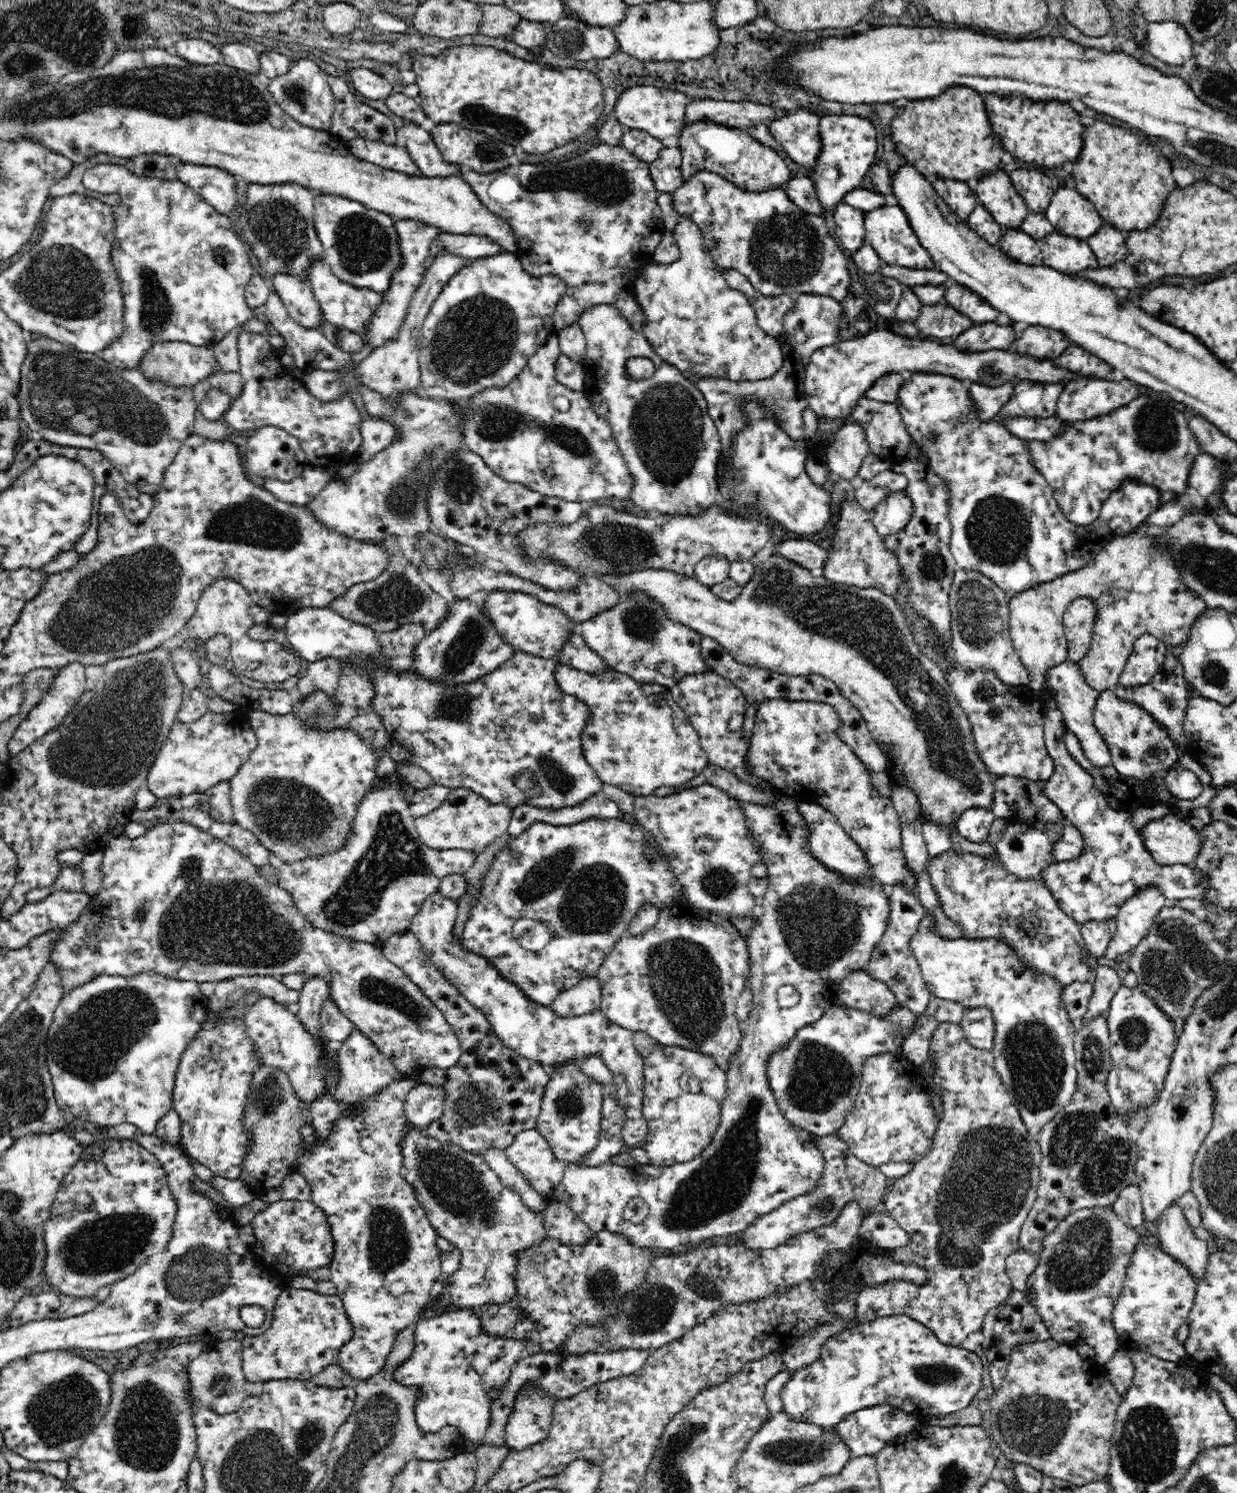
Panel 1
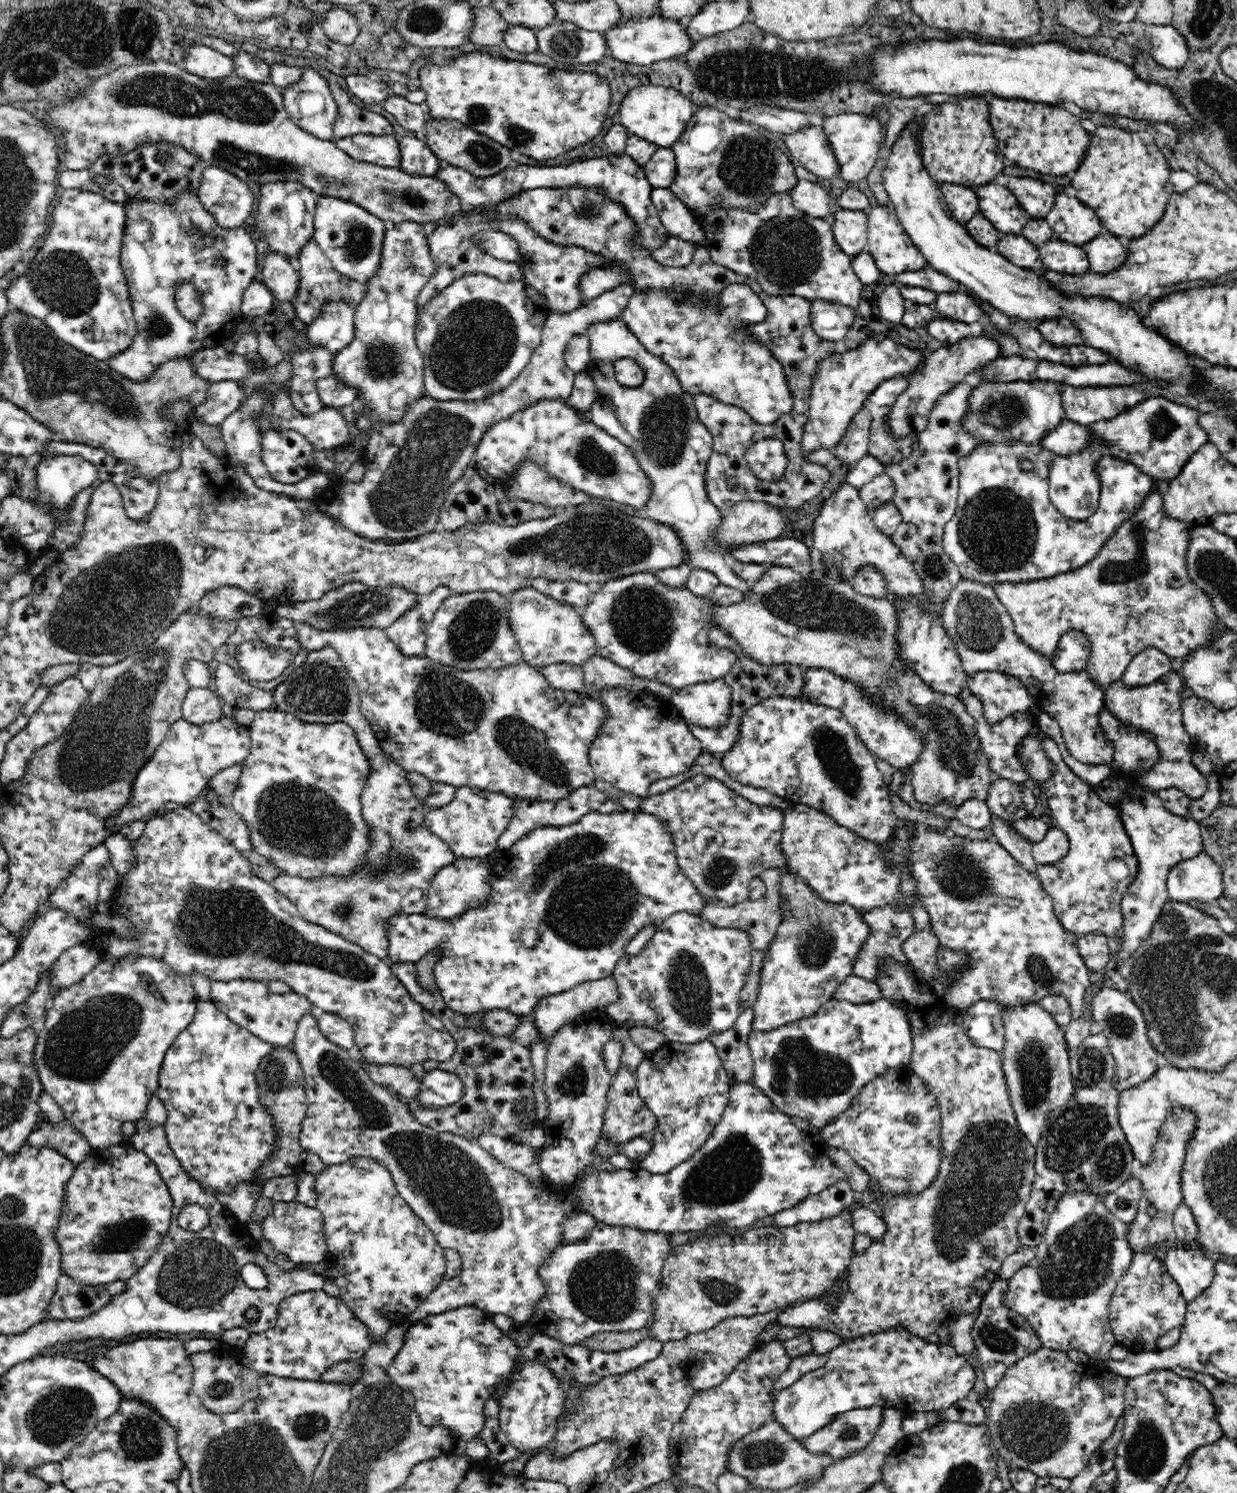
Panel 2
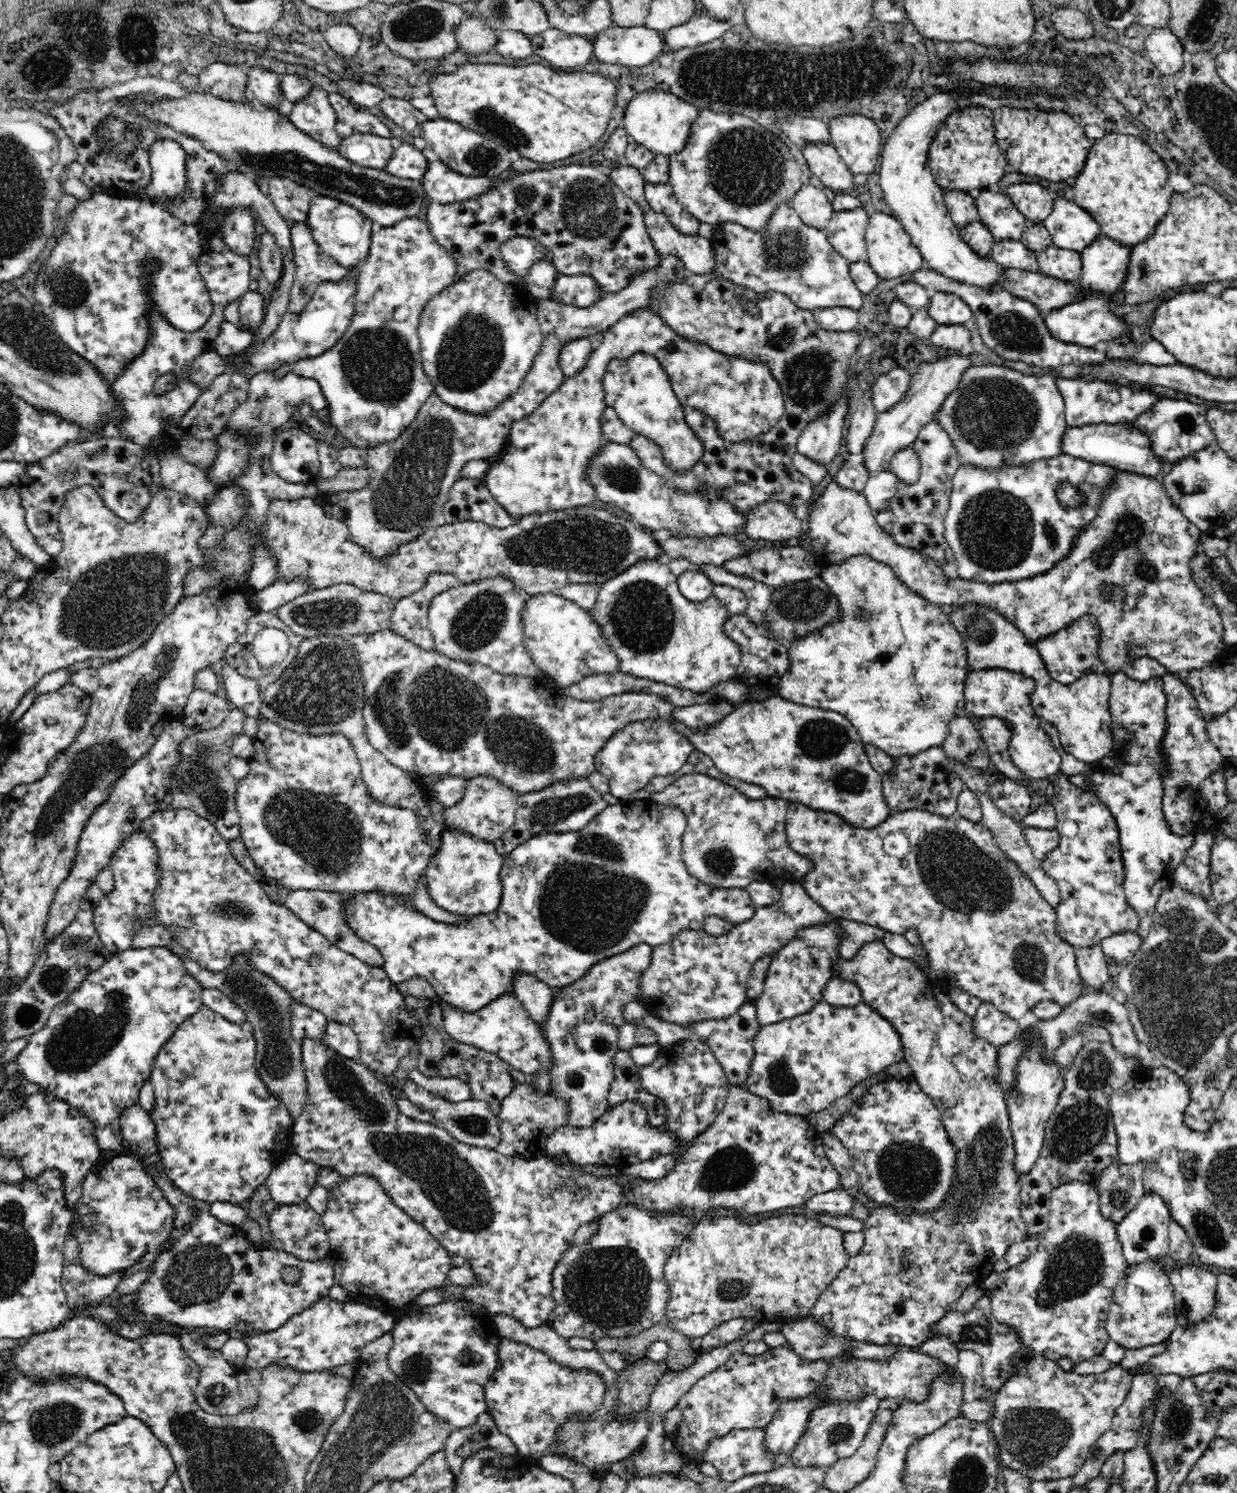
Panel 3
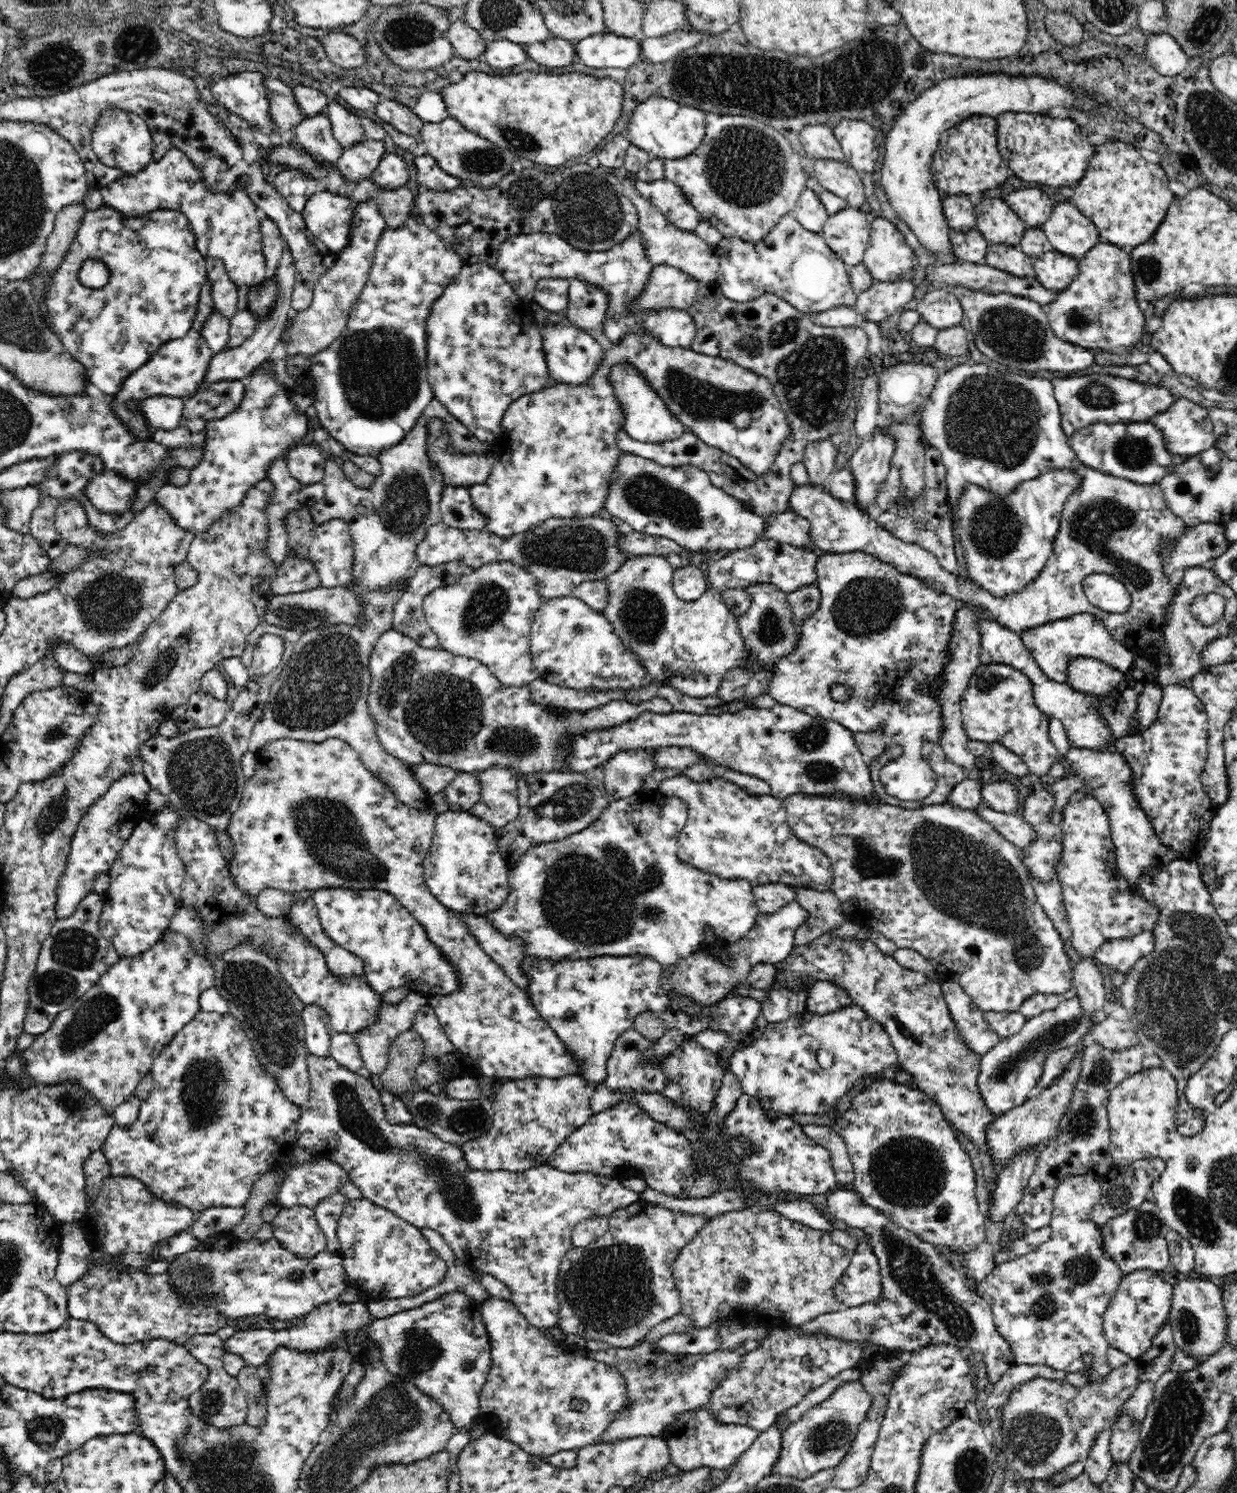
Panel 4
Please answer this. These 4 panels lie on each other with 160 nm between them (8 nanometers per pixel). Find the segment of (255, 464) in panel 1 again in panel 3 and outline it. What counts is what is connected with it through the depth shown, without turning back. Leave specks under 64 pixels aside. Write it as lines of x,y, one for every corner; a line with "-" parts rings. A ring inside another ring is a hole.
303,428
278,430
273,440
272,468
289,483
316,483
321,474
318,443

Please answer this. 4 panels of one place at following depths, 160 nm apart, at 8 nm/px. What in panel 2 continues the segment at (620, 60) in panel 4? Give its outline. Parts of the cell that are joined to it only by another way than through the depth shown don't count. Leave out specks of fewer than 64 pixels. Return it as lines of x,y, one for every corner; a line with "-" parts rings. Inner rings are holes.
658,10
650,17
623,20
614,28
606,30
603,35
606,48
610,50
612,57
628,64
640,64
640,66
650,66
654,62
686,54
694,42
686,33
684,22
678,22
674,18
662,18

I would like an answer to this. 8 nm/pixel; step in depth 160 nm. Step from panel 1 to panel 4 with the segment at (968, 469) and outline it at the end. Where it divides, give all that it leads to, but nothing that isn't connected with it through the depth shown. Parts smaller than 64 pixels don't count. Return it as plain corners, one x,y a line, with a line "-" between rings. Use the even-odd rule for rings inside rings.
1052,469
1034,479
1022,481
1009,495
1003,497
998,497
978,485
967,486
965,493
958,498
954,533
965,550
965,564
970,581
991,592
995,598
1018,594
1030,582
1034,582
1047,566
1047,559
1053,552
1062,506
1066,498
1078,488
1080,478
1081,474
1077,470

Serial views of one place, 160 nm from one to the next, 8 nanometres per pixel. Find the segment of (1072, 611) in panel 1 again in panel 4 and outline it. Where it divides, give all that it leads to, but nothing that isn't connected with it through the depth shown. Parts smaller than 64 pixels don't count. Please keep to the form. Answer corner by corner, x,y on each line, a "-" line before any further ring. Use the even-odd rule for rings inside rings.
1076,614
1052,620
1042,626
1036,626
1034,630
1023,631
1020,636
1040,670
1050,680
1056,682
1066,683
1066,666
1069,666
1069,663
1077,657
1094,658
1124,673
1132,668
1133,662
1138,657
1122,643
1114,640
1104,623
1092,614

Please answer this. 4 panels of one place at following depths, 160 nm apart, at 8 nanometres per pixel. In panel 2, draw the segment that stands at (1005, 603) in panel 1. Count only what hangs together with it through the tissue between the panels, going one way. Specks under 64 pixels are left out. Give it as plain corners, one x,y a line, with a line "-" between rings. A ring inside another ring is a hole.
962,579
950,597
944,600
941,619
968,675
995,671
1019,678
1035,703
1044,701
1047,704
1043,710
1058,722
1068,753
1080,764
1100,765
1112,761
1113,742
1099,726
1099,717
1105,707
1104,686
1094,682
1086,669
1058,673
1048,657
1030,649
1016,634
1013,618
997,598
992,584

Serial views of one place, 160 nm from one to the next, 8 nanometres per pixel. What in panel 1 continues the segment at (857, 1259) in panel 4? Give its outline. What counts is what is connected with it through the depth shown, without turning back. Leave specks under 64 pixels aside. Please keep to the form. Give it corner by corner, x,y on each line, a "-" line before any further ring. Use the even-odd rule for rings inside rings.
940,1022
934,1029
929,1040
929,1057
926,1064
922,1066
924,1074
926,1075
926,1082
930,1087
930,1093
934,1092
940,1097
940,1105
942,1105
940,1120
937,1127
936,1134
933,1138
933,1145
927,1150
921,1161
918,1161
908,1174
892,1179
893,1183
890,1186
887,1194
885,1195
881,1208
890,1215
902,1229
908,1233
910,1242
906,1246
898,1246
898,1248
888,1249
886,1258
890,1261
910,1262
914,1265
921,1266
926,1271
926,1284
913,1284
909,1280
901,1280
901,1278
894,1278
894,1281
884,1282
882,1285
867,1285
862,1286
862,1289
857,1291
854,1298
854,1307
856,1307
856,1314
854,1314
854,1321
852,1325
866,1324
880,1317
891,1317
898,1315
906,1315
910,1318
916,1319
921,1322
923,1326
929,1328
938,1337
938,1341
946,1343
950,1346
961,1346
962,1342
970,1336
970,1334
979,1332
983,1326
984,1316
989,1310
996,1306
1000,1306
1004,1302
1004,1298
1008,1294
1008,1290
1013,1288
1012,1281
1007,1275
1005,1269
1006,1257
1021,1248
1019,1243
1019,1236
1022,1224
1024,1224
1028,1213
1030,1212
1034,1200
1037,1198
1037,1187
1039,1182
1039,1167
1042,1155
1040,1154
1040,1146
1037,1139
1029,1134
1025,1129
1021,1115
1014,1104
1013,1098
1004,1087
1001,1077
995,1068
995,1057
992,1051
985,1049
976,1049
967,1042
964,1031
962,1030
961,1023
954,1022

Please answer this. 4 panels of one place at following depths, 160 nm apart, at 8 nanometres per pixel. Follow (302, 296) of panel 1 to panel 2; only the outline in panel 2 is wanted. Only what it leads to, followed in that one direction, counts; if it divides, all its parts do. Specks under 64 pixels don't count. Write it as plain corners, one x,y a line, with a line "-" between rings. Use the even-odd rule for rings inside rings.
268,252
262,258
262,282
277,300
290,302
298,287
298,273
281,253

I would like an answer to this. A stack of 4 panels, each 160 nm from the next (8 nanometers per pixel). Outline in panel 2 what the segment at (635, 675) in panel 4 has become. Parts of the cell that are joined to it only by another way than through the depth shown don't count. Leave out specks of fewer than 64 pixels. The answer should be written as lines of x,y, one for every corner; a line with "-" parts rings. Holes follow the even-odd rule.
526,587
510,595
510,630
514,633
523,660
542,669
554,663
570,663
582,667
592,655
598,655
594,637
576,609
566,602
558,602
533,587

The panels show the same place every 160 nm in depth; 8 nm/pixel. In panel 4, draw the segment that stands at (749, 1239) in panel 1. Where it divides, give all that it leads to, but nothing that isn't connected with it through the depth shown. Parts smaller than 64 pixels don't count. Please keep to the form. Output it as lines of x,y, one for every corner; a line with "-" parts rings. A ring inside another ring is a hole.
838,1189
827,1198
828,1210
835,1216
839,1224
846,1225
854,1230
862,1230
867,1242
873,1246
874,1256
878,1258
881,1274
882,1294
878,1301
864,1302
859,1306
843,1308
834,1313
817,1316
808,1324
802,1326
806,1333
826,1333
835,1336
840,1340
855,1340
866,1342
869,1340
872,1345
880,1345
885,1349
900,1349
902,1352
910,1352
928,1346
930,1344
943,1344
955,1346
955,1348
971,1348
974,1352
984,1354
983,1361
986,1364
989,1382
996,1384
1006,1370
1013,1368
1014,1353
1006,1339
998,1333
993,1321
990,1303
982,1298
975,1290
972,1290
967,1283
967,1277
962,1271
958,1271
950,1263
941,1249
933,1244
924,1242
917,1234
910,1230
903,1229
895,1224
890,1217
881,1213
881,1210
872,1208
866,1204
859,1194
854,1190

